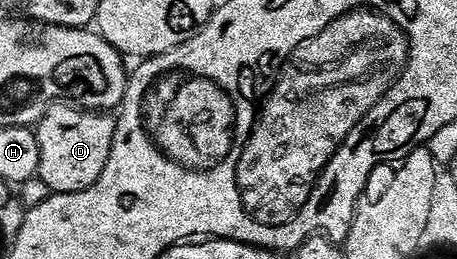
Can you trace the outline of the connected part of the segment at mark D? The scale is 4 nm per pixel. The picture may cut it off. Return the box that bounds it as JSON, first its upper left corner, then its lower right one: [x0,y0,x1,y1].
[35,104,116,194]

